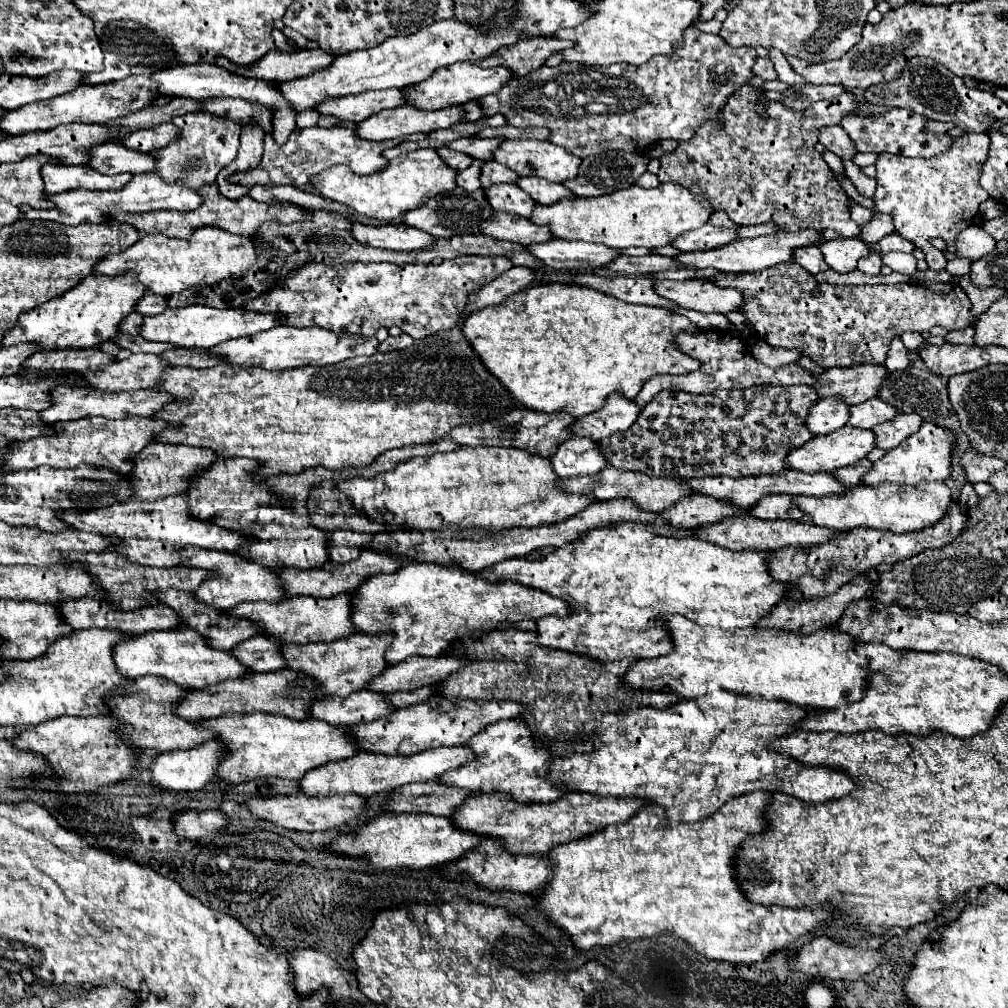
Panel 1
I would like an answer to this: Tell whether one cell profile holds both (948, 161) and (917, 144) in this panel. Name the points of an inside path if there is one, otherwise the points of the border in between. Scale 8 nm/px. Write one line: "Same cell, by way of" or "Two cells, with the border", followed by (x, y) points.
Two cells, with the border (879, 155), (882, 155), (883, 153), (892, 153), (901, 154), (909, 157), (929, 158), (933, 155), (941, 154), (941, 151), (948, 151), (951, 137)

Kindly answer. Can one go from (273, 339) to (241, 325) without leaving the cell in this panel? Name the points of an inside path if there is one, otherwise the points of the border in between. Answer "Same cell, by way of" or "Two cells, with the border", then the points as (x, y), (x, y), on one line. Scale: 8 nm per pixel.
Two cells, with the border (209, 349), (220, 345), (222, 342), (248, 337), (250, 334), (264, 333), (282, 324)

